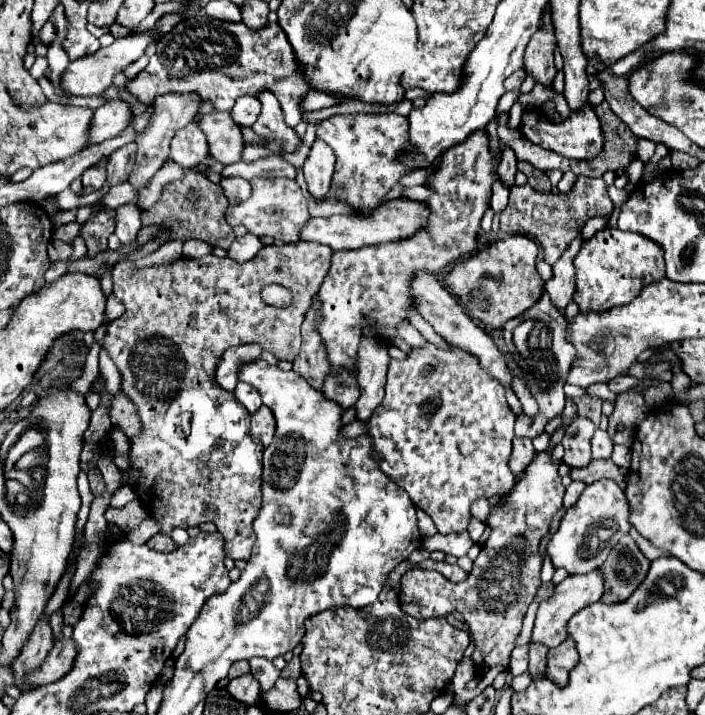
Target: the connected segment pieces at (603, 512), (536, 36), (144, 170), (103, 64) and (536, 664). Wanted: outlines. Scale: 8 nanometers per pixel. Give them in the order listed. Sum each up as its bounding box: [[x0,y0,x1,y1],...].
[[545,479,631,575],[523,5,557,87],[127,93,201,191],[59,29,157,97],[529,643,547,679]]

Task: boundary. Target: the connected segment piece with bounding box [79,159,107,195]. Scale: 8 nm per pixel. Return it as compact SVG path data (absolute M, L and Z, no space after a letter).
M107 159L99 161L95 167L87 169L87 173L81 175L83 191L81 191L79 195L85 195L85 189L89 189L89 191L97 191L97 189L103 189L103 187L105 187L105 177L107 177L105 165L107 165Z

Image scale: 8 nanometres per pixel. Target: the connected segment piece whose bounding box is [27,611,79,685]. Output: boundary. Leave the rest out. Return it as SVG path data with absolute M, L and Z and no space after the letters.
M57 611L57 613L53 613L53 617L51 617L51 631L53 631L53 637L57 637L57 639L55 639L55 645L53 645L53 649L49 651L47 659L43 661L41 669L35 671L35 673L31 673L31 675L27 677L27 681L29 681L31 685L47 685L47 683L53 683L53 681L61 679L65 673L71 671L79 647L77 647L77 643L75 643L71 637L65 637L65 635L61 633L61 627L63 627L63 623L61 623L61 613Z

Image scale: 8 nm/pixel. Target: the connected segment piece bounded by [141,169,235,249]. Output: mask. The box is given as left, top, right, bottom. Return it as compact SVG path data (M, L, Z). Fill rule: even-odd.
M191 169L183 181L173 181L163 187L163 199L159 199L153 207L141 211L141 223L143 227L147 225L161 227L153 239L157 239L163 231L167 231L169 239L177 241L197 239L213 247L229 249L229 245L235 241L235 235L233 229L223 221L223 209L227 209L227 205L229 201L227 197L223 197L219 185L211 183L203 171Z

